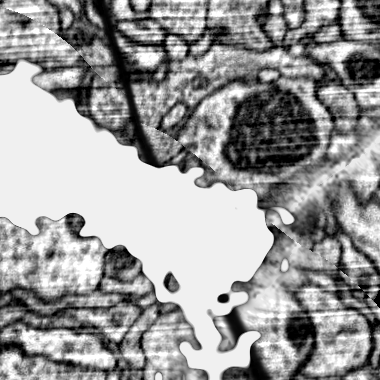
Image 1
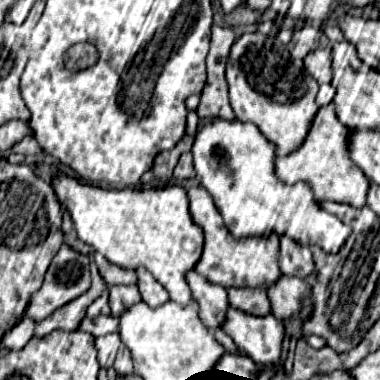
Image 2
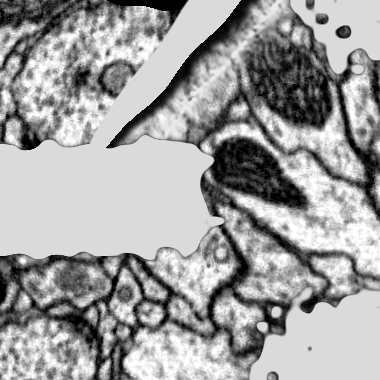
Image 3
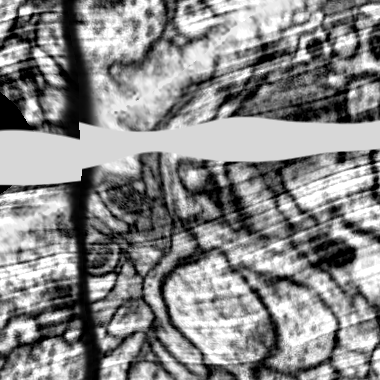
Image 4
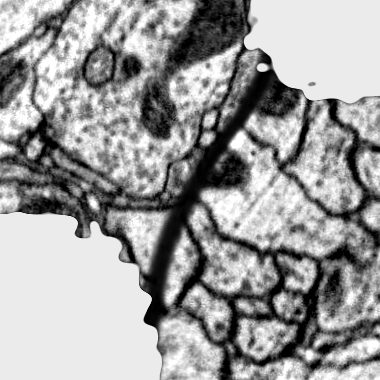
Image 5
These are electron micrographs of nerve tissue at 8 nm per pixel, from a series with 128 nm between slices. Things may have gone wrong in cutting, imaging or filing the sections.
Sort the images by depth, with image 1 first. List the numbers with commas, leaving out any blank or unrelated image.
1, 4, 3, 5, 2

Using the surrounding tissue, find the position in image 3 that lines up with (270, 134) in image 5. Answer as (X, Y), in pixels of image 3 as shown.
(292, 128)

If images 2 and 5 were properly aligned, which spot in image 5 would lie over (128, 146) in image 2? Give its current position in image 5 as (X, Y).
(158, 155)

